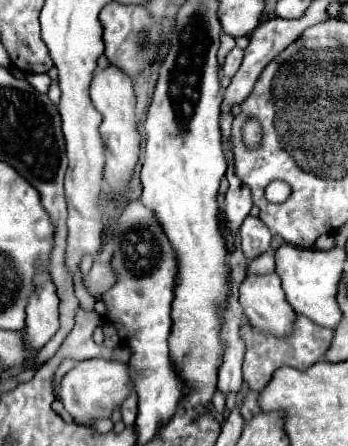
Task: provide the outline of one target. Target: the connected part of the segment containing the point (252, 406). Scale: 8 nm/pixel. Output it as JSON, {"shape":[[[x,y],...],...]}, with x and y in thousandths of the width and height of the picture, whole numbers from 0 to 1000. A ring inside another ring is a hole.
{"shape":[[[718,879],[713,888],[707,888],[707,897],[701,897],[701,906],[695,906],[695,915],[690,915],[690,928],[695,928],[695,937],[701,937],[701,946],[713,946],[718,937],[730,937],[730,928],[741,928],[747,924],[747,915],[741,915],[741,906],[736,906],[736,879]]]}

